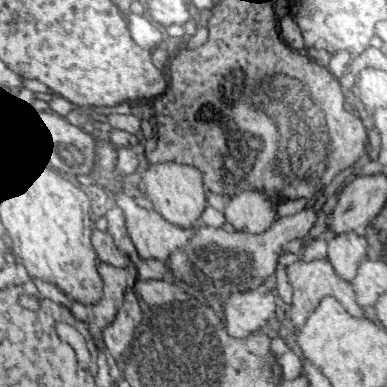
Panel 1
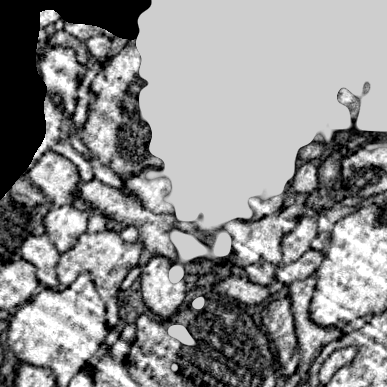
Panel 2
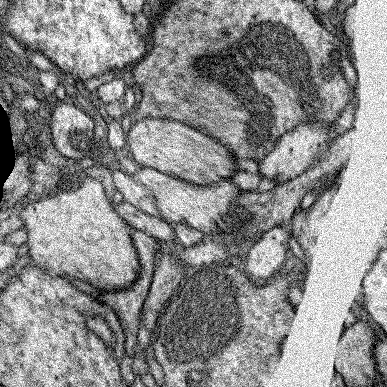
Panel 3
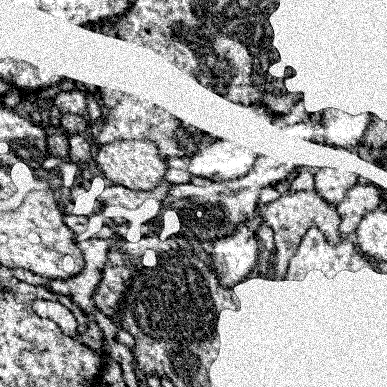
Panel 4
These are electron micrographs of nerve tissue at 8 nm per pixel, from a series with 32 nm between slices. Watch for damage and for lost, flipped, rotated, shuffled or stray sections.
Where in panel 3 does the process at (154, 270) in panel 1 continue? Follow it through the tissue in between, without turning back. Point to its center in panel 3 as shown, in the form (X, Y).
(187, 236)

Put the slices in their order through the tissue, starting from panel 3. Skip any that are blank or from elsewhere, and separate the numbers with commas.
3, 2, 4, 1

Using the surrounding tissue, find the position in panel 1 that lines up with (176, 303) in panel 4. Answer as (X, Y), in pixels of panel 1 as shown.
(182, 357)

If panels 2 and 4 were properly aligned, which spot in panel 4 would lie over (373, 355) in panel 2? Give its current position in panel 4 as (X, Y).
(16, 309)

